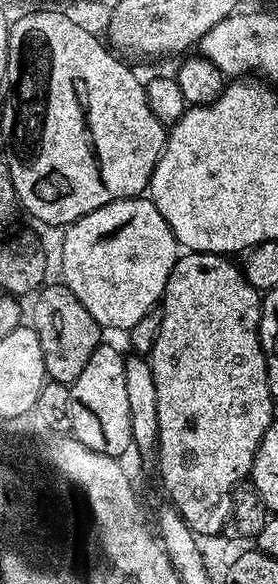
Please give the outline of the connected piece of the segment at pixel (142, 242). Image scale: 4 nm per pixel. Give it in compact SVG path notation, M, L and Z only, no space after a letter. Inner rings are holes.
M150 199L113 200L84 214L63 232L61 279L99 326L128 330L155 311L178 261L180 245Z

